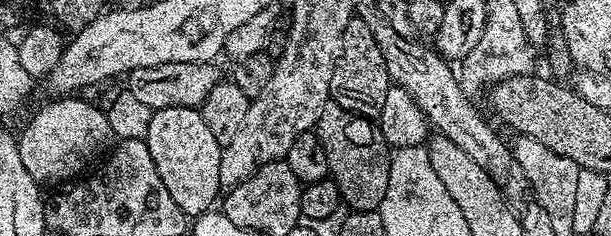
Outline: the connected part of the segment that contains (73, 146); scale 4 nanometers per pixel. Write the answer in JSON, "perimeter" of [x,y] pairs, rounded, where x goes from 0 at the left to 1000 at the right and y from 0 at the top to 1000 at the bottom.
{"perimeter":[[[111,398],[103,415],[85,419],[92,424],[69,445],[54,483],[52,513],[39,542],[39,564],[31,564],[29,606],[36,653],[36,686],[41,695],[43,720],[49,720],[49,737],[61,771],[74,771],[72,763],[105,763],[103,771],[111,771],[119,754],[129,750],[139,725],[136,712],[164,640],[167,640],[165,648],[172,640],[170,606],[180,593],[177,500],[169,453],[155,458],[144,424],[124,424],[131,415],[126,415],[123,403]]]}

